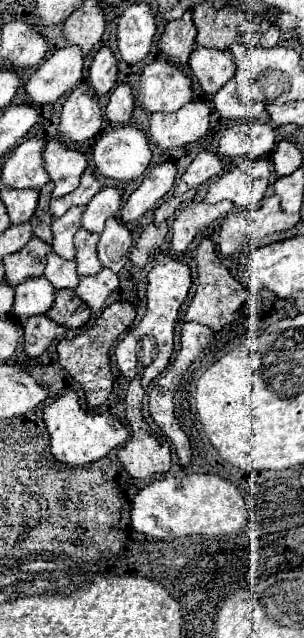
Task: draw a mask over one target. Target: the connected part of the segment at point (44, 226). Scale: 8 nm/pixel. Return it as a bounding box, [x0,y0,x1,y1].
[32,182,54,242]

